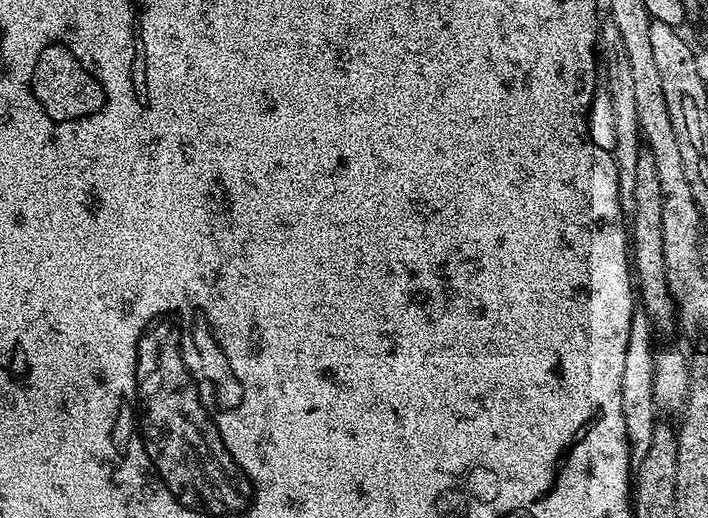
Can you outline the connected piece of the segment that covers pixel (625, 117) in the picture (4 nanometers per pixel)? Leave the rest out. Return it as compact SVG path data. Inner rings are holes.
M610 22L601 23L598 29L598 52L602 57L603 79L604 76L608 79L608 100L612 103L612 128L616 131L616 148L611 149L611 154L616 159L620 206L621 209L630 210L634 206L634 182L636 181L637 160L642 151L642 137L636 121L638 109L634 107L630 58L626 58L626 46L622 46L622 34L618 34L618 26Z

